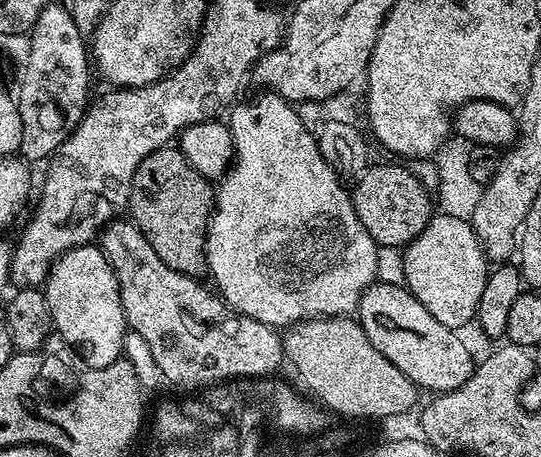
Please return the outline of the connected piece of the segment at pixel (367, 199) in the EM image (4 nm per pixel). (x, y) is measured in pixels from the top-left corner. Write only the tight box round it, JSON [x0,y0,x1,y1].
[352,165,435,248]

